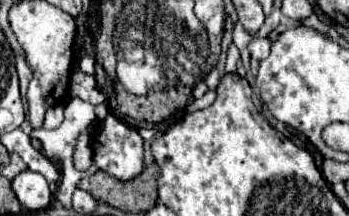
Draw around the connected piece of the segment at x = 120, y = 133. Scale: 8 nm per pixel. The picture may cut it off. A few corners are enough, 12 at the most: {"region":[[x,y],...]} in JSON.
{"region":[[114,115],[94,141],[94,163],[130,181],[142,173],[136,129]]}

